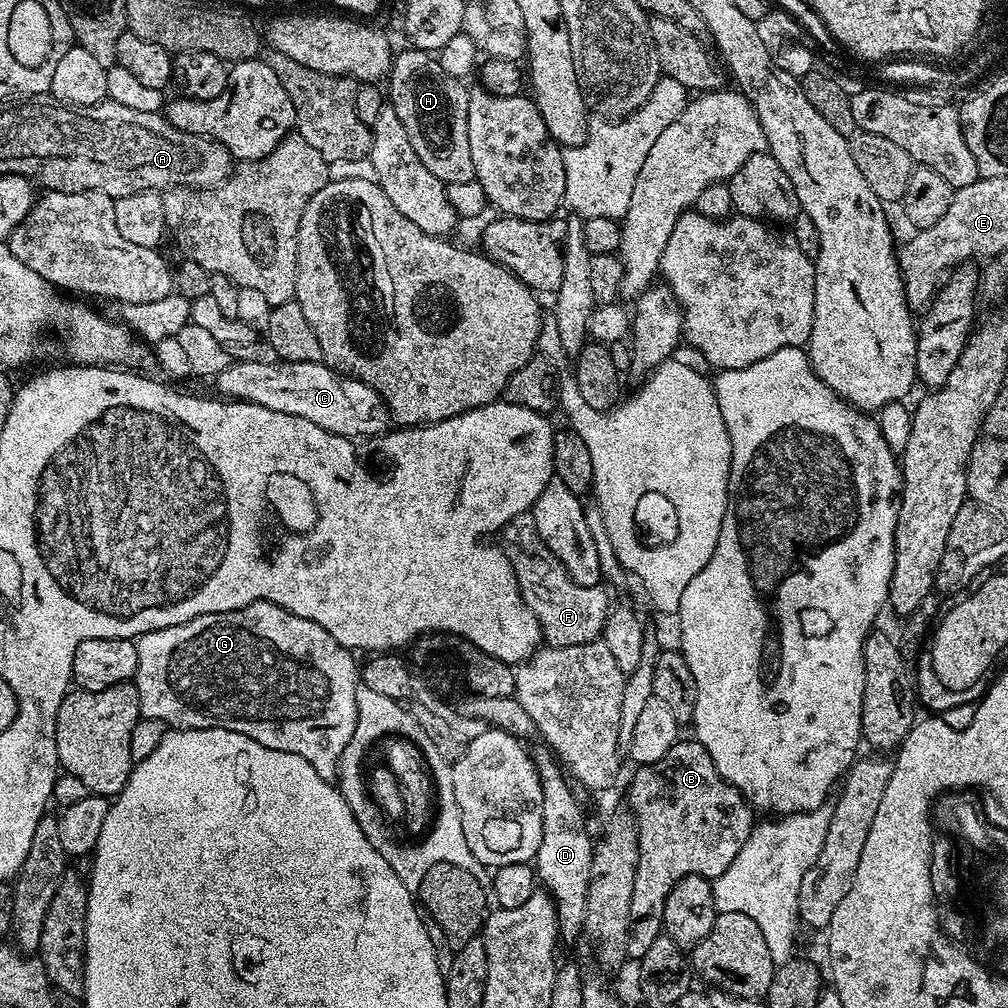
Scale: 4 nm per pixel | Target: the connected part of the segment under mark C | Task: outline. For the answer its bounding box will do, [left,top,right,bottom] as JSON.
[214,360,390,438]

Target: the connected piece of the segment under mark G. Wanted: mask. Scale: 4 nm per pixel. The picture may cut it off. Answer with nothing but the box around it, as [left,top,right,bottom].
[134,600,358,777]

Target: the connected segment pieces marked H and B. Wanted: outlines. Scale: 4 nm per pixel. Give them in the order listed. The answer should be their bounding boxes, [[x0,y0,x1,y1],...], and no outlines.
[[390,47,469,170],[628,738,754,961]]

